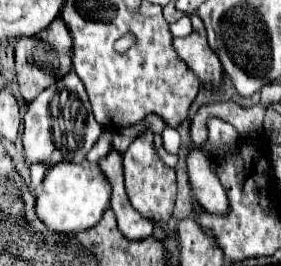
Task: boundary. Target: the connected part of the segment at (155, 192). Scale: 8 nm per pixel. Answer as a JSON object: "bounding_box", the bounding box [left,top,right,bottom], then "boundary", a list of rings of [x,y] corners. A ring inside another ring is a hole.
{"bounding_box":[124,131,176,221],"boundary":[[[144,131],[140,133],[124,153],[124,173],[126,173],[126,193],[130,197],[132,207],[152,219],[152,221],[166,221],[172,215],[174,201],[176,201],[176,173],[166,167],[156,149],[154,149],[154,133]]]}

